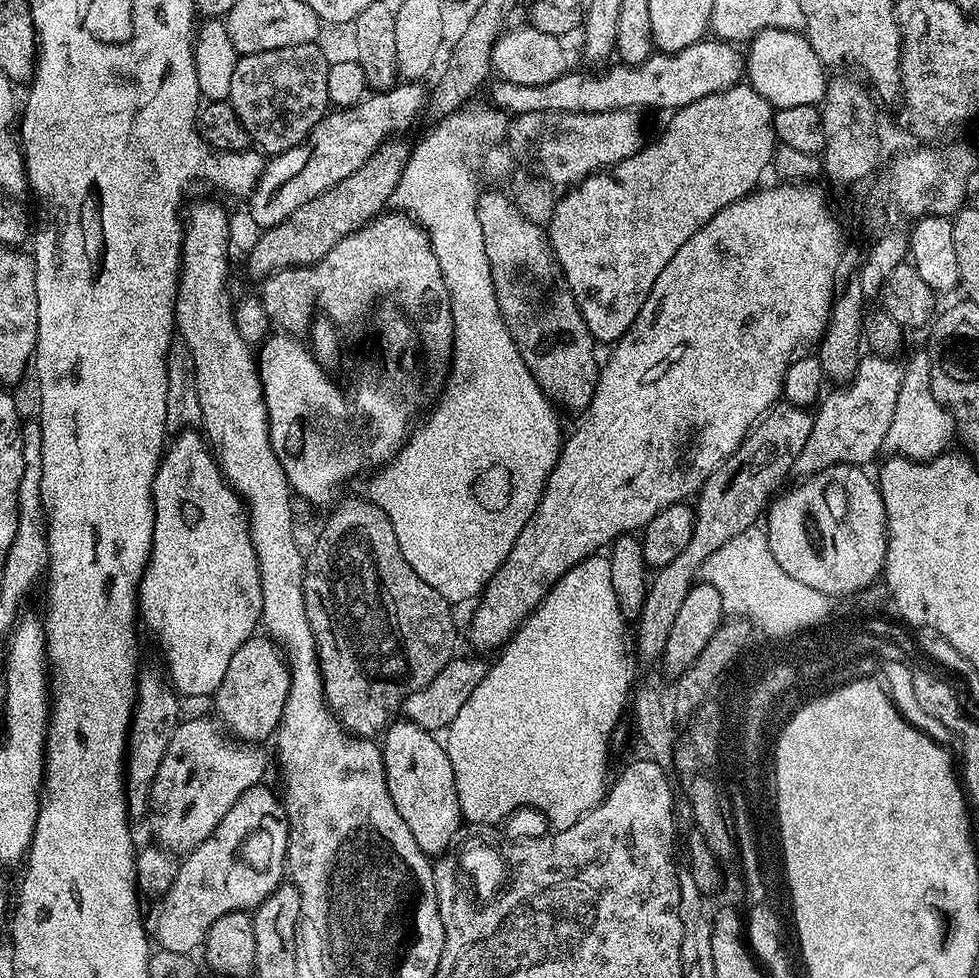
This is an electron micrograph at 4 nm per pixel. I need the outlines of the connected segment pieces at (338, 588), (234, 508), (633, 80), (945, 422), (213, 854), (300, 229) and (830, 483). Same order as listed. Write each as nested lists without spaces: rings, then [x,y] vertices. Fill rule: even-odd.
[[[371,499],[348,500],[341,506],[340,512],[336,512],[328,520],[328,525],[320,532],[316,540],[316,552],[308,552],[304,562],[304,597],[306,598],[306,616],[310,622],[310,628],[314,630],[316,639],[316,653],[320,658],[320,673],[324,679],[324,699],[328,707],[338,714],[338,719],[349,732],[359,734],[364,738],[376,738],[387,729],[390,723],[392,711],[399,709],[404,699],[412,692],[422,690],[447,666],[457,655],[456,652],[456,620],[452,617],[453,605],[449,604],[434,586],[422,582],[414,570],[410,570],[410,562],[402,558],[402,550],[398,546],[398,538],[394,534],[394,526],[390,526],[390,518]]]
[[[199,431],[184,432],[176,441],[167,445],[166,451],[160,457],[160,469],[152,483],[152,509],[154,510],[154,532],[152,534],[152,553],[148,558],[148,565],[144,570],[144,576],[140,579],[140,591],[138,593],[138,616],[150,631],[156,635],[160,648],[164,651],[164,660],[168,663],[166,675],[173,688],[181,697],[208,696],[211,697],[222,682],[226,674],[226,666],[230,666],[230,658],[234,658],[234,650],[242,646],[257,631],[261,623],[262,614],[262,582],[260,581],[260,563],[256,557],[256,551],[252,545],[252,539],[248,533],[248,521],[244,501],[225,480],[224,475],[209,449],[206,440]]]
[[[705,38],[698,41],[694,46],[686,46],[686,50],[680,50],[671,54],[657,51],[646,62],[638,66],[629,66],[617,63],[616,68],[609,72],[600,72],[595,76],[592,72],[565,71],[563,76],[554,78],[546,84],[538,86],[522,86],[509,80],[497,79],[491,85],[492,100],[497,109],[505,113],[512,112],[516,116],[530,114],[531,112],[609,112],[619,108],[631,108],[633,110],[645,110],[644,108],[668,108],[675,110],[684,108],[687,104],[698,102],[707,95],[718,94],[724,89],[732,88],[739,83],[746,74],[746,60],[739,52],[739,47],[731,43],[715,38]]]
[[[924,350],[914,353],[908,364],[906,362],[893,421],[890,422],[890,429],[884,439],[883,449],[889,455],[905,456],[921,462],[932,460],[947,451],[951,445],[949,443],[955,439],[953,418],[948,414],[948,409],[934,398],[933,388],[930,386],[931,365],[927,351]]]
[[[255,786],[246,790],[230,806],[219,829],[220,848],[201,846],[193,848],[190,855],[181,863],[174,886],[155,901],[156,908],[147,909],[146,927],[151,939],[156,940],[166,952],[192,954],[203,945],[210,926],[222,918],[222,914],[254,910],[269,896],[286,876],[286,846],[288,845],[288,817],[279,795],[276,796],[265,786]]]
[[[400,138],[389,139],[382,145],[379,152],[373,154],[358,170],[354,170],[354,174],[342,178],[342,182],[338,182],[318,198],[306,202],[306,206],[298,206],[298,210],[294,210],[294,214],[290,214],[282,223],[261,231],[259,233],[260,237],[256,240],[256,245],[252,248],[252,257],[248,260],[249,270],[257,278],[263,278],[271,276],[274,272],[279,272],[281,268],[317,264],[322,257],[330,254],[330,250],[339,240],[346,238],[350,233],[356,232],[359,228],[364,227],[371,220],[381,215],[396,195],[396,187],[402,178],[402,170],[406,166],[410,155],[409,145],[404,145],[402,141],[403,139]]]
[[[835,464],[803,477],[796,482],[800,484],[777,495],[767,509],[768,545],[778,566],[821,593],[852,598],[877,583],[883,573],[888,519],[877,481],[864,472],[855,464]]]

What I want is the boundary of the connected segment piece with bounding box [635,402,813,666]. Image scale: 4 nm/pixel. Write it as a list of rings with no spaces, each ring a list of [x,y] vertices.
[[[787,402],[773,404],[756,421],[738,450],[734,450],[734,454],[730,454],[730,458],[726,458],[710,478],[706,478],[694,500],[696,521],[690,543],[678,558],[674,558],[674,562],[655,569],[642,610],[635,621],[636,652],[644,666],[655,665],[663,653],[674,618],[678,618],[678,610],[682,610],[688,589],[708,561],[708,556],[726,546],[730,538],[738,538],[742,530],[757,527],[759,520],[756,519],[765,515],[774,494],[785,487],[784,479],[793,475],[798,454],[802,454],[802,446],[806,446],[806,438],[810,438],[812,417],[813,413],[807,407]]]

